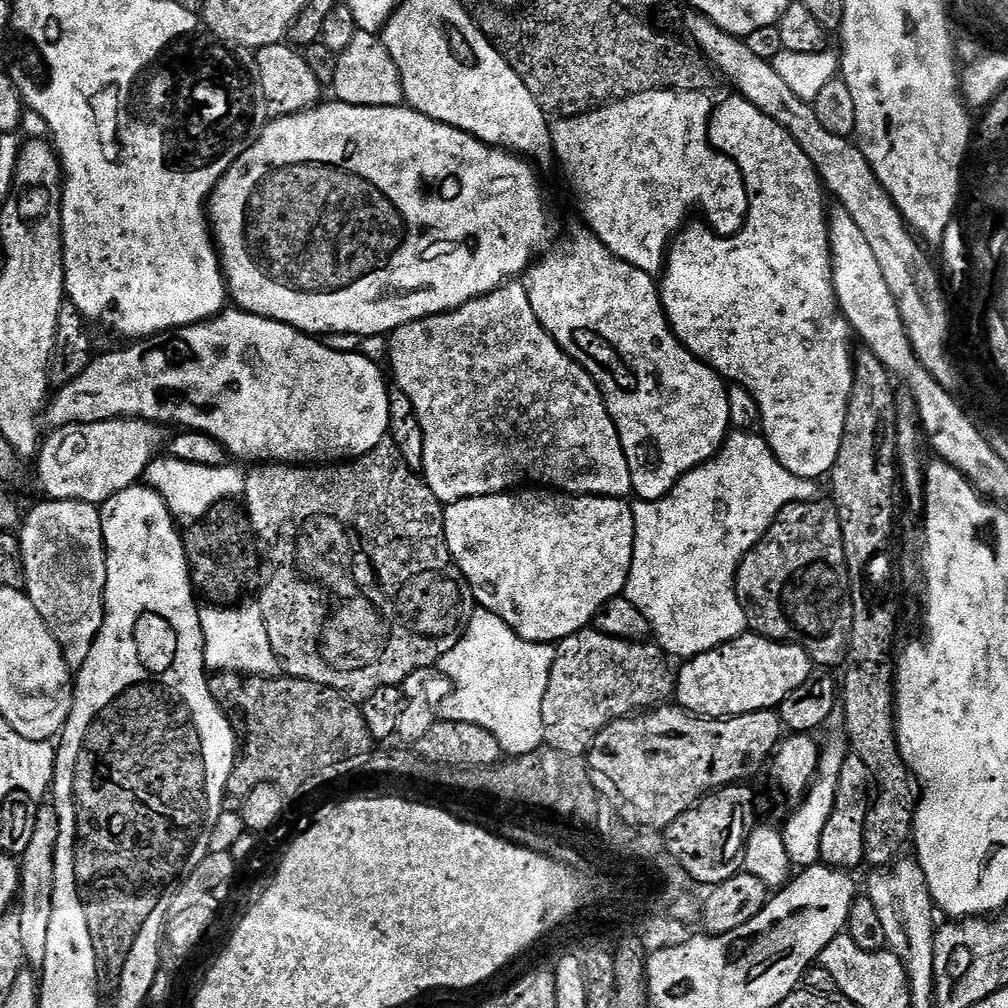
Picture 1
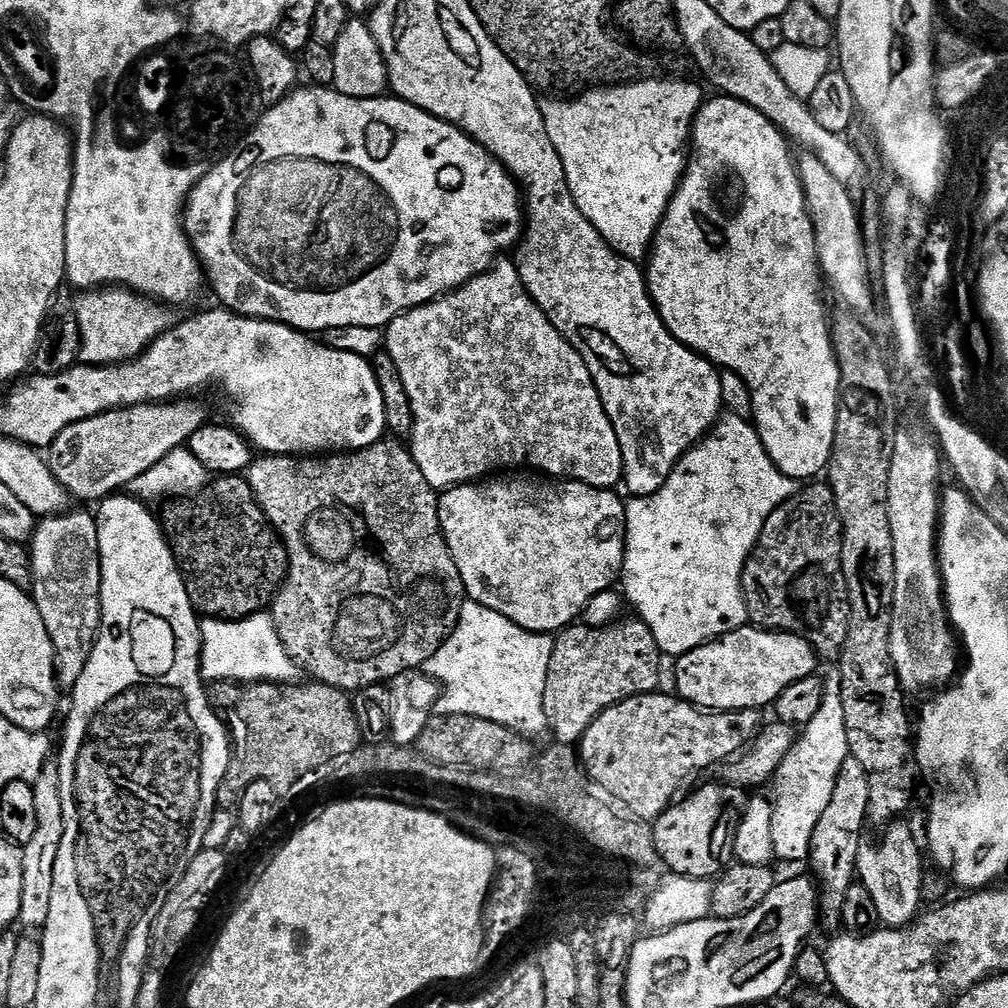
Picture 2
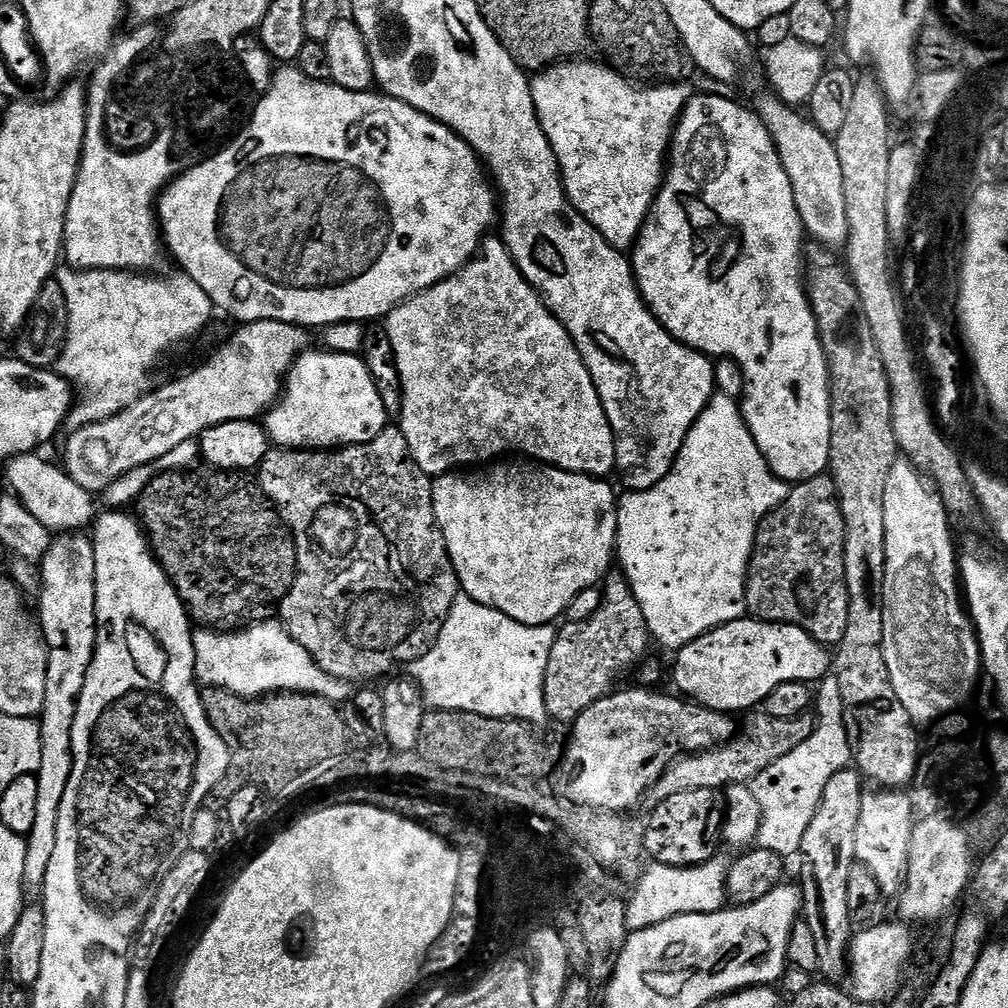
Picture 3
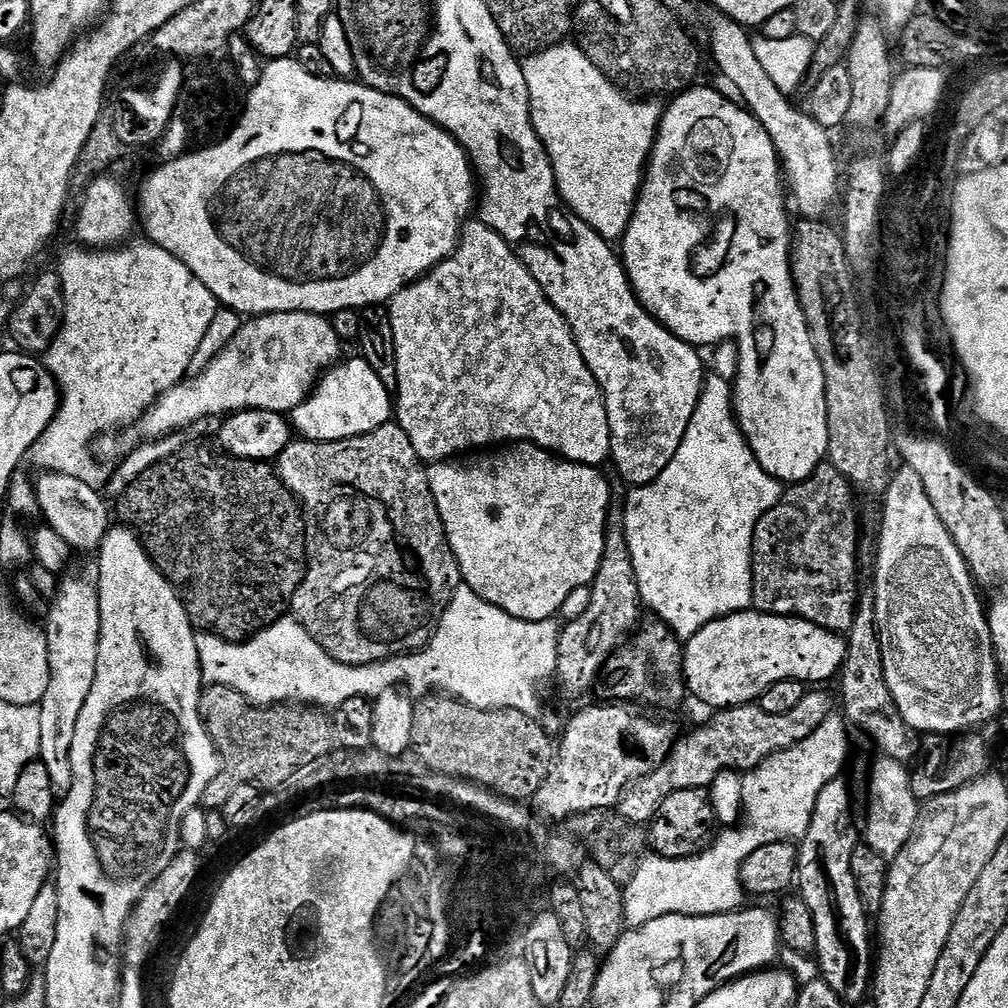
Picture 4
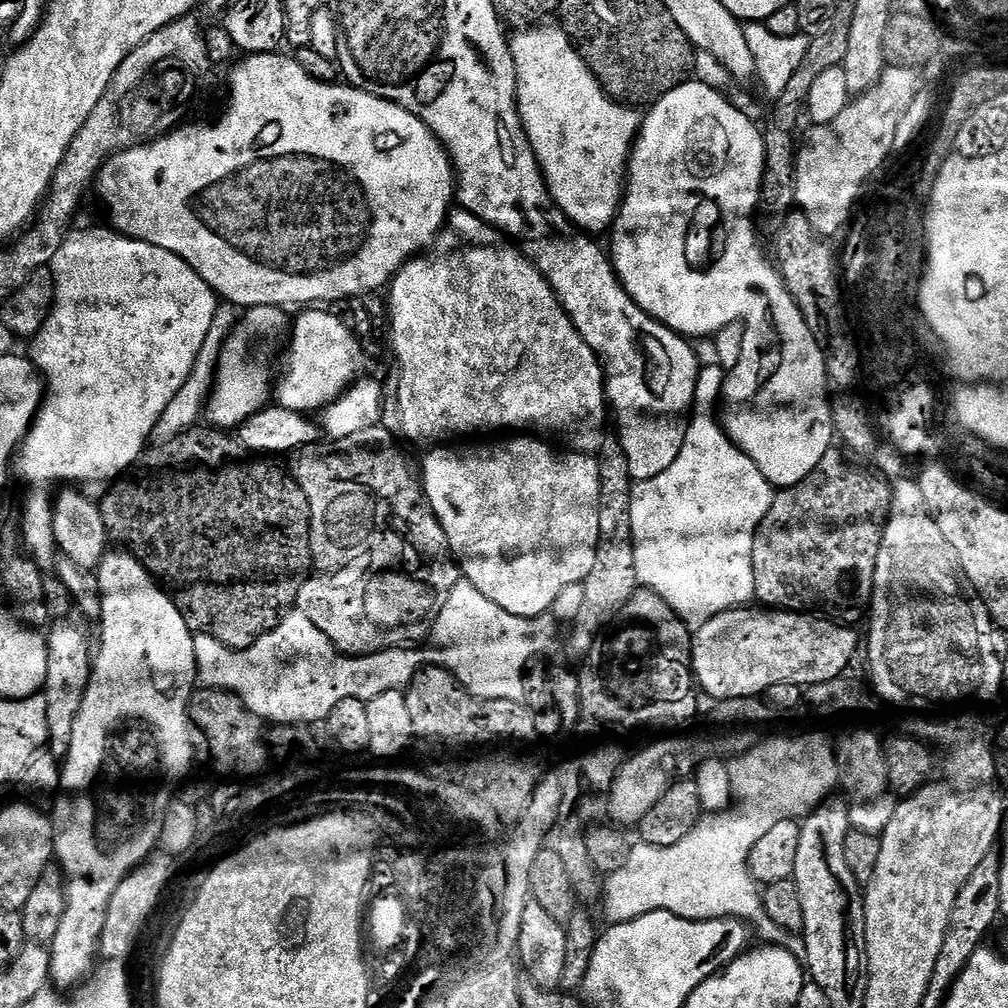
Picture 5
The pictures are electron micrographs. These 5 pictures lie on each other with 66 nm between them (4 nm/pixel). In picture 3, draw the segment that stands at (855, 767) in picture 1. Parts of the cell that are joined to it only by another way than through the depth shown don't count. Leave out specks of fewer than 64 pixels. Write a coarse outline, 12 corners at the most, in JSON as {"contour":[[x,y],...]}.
{"contour":[[838,770],[799,855],[819,971],[849,975],[847,882],[866,780]]}

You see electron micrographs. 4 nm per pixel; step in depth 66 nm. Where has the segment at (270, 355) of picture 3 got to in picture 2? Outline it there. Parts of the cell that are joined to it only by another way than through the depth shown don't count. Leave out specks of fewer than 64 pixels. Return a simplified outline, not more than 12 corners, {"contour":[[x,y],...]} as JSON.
{"contour":[[196,400],[116,408],[66,426],[53,474],[99,502],[206,423]]}

